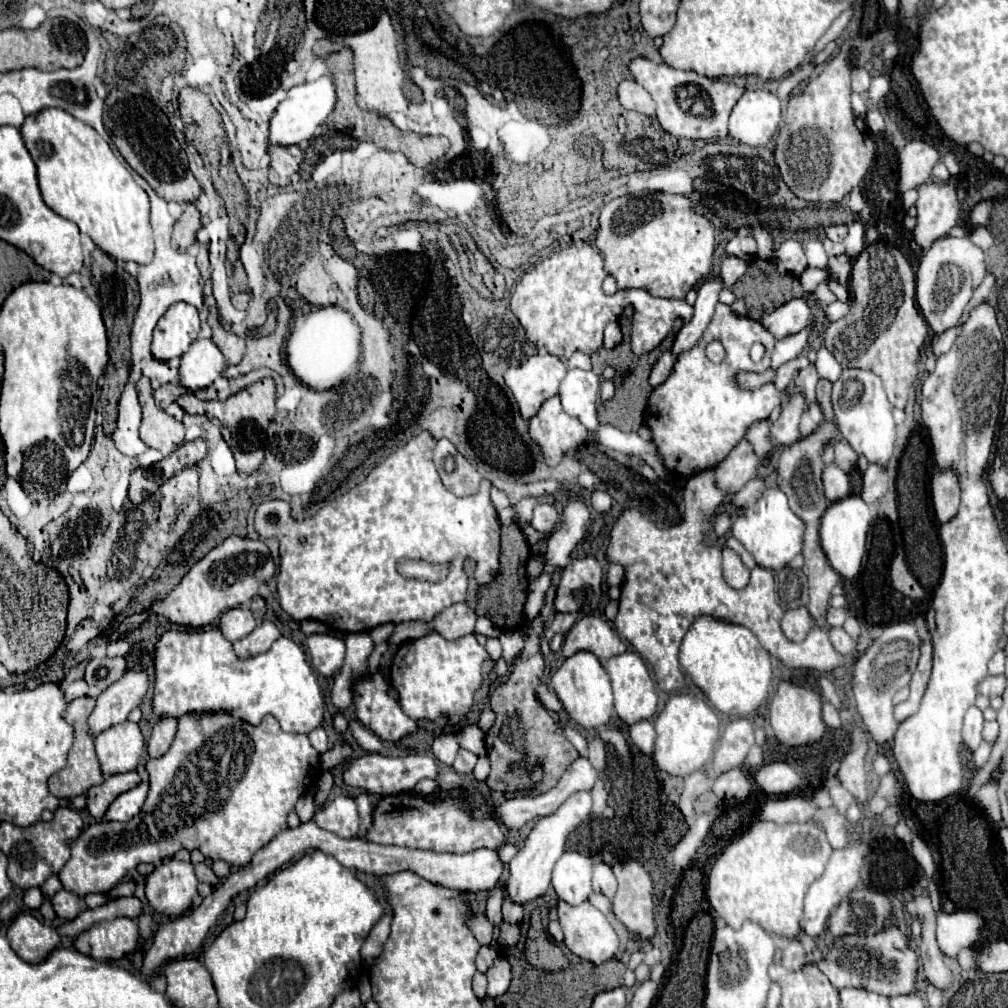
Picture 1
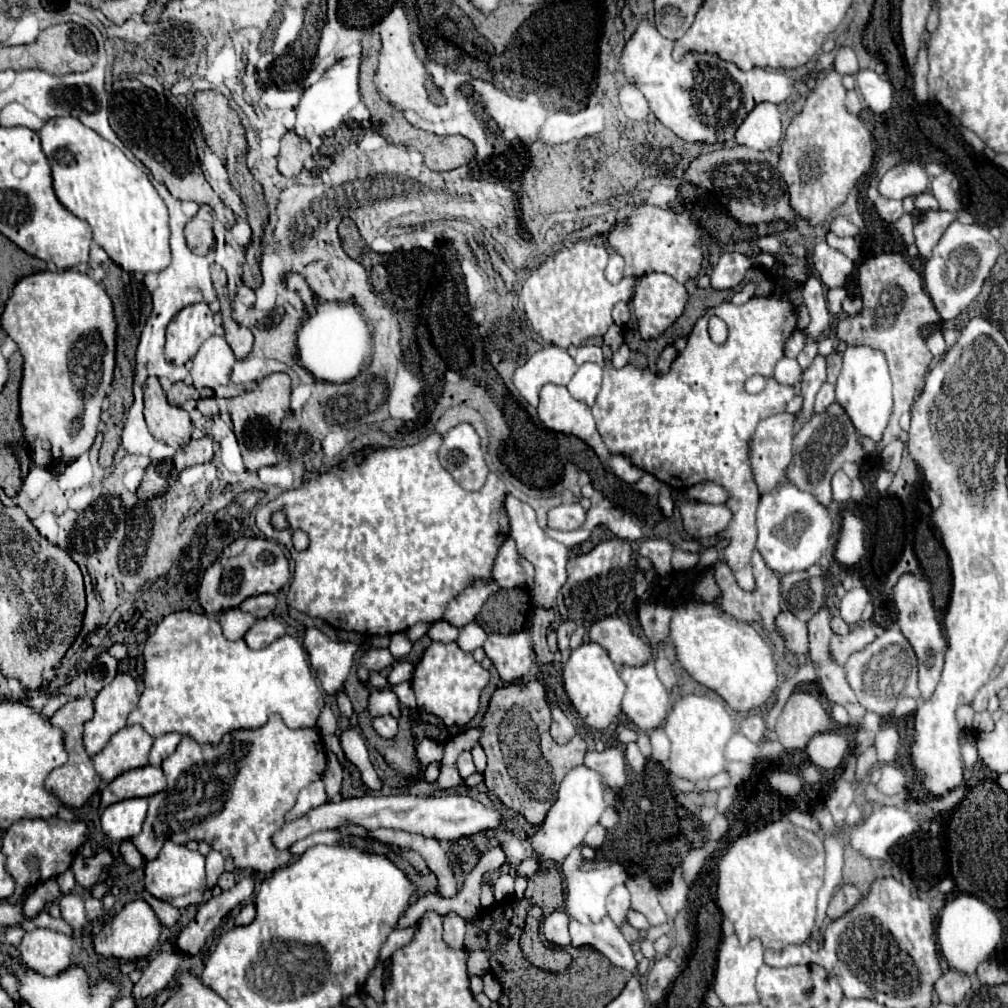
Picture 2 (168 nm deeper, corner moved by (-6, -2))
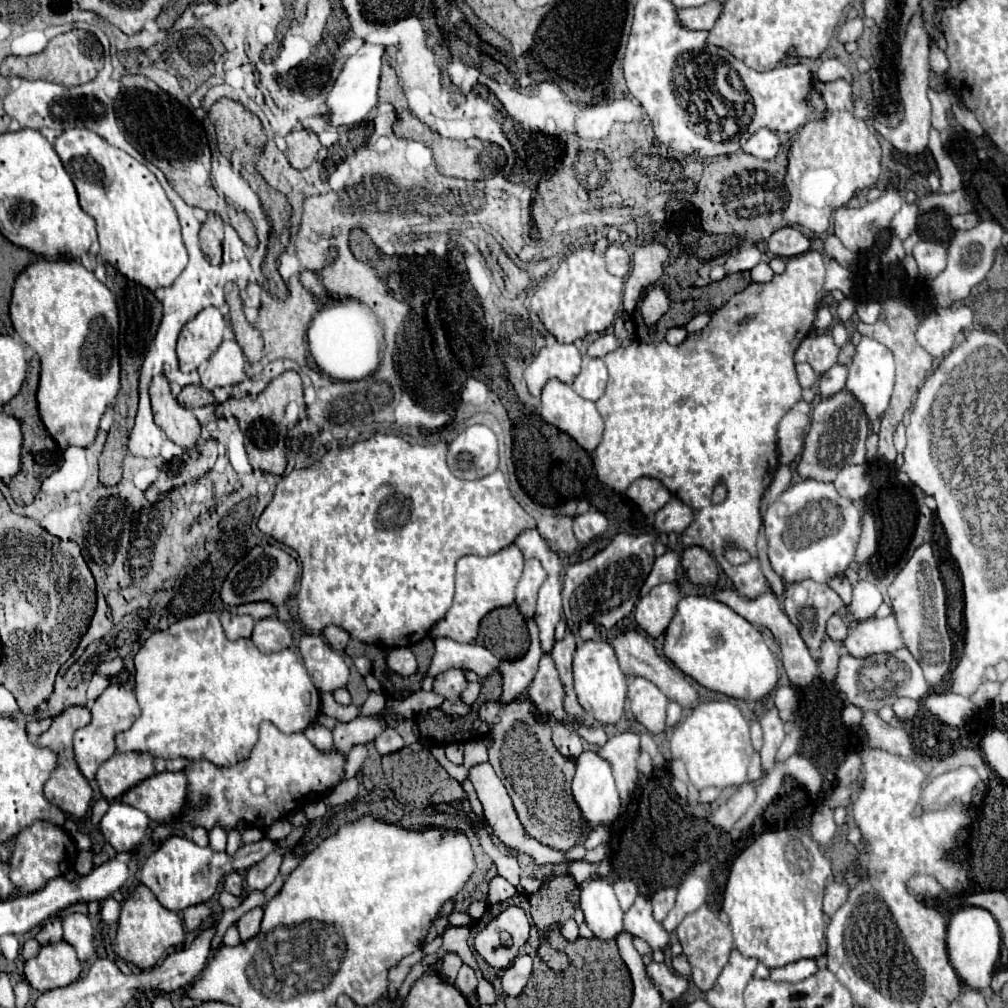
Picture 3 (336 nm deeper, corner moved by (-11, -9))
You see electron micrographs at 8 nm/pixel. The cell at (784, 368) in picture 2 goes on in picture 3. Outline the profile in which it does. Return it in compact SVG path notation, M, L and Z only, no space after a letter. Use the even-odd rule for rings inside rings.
M798 363L798 365L796 365L796 373L798 373L798 383L800 383L802 389L816 385L816 379L818 379L818 377L816 377L816 373L810 369L810 365Z

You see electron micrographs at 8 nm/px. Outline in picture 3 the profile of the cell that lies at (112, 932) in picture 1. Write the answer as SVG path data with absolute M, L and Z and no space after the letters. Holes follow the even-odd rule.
M140 885L132 893L132 897L122 905L116 933L118 957L122 957L126 963L132 963L138 969L150 969L158 963L158 959L164 955L168 947L176 947L182 941L184 941L184 925L180 915L164 909L160 901L154 897L154 893L144 885Z

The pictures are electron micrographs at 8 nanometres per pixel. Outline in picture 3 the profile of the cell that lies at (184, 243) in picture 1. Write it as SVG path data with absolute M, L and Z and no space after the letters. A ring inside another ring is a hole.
M210 213L200 229L200 247L212 265L222 263L222 219Z

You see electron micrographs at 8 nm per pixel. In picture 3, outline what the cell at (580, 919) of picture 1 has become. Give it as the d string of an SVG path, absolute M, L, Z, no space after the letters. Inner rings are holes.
M650 963L646 965L646 973L664 1001L674 1001L688 989L688 979L676 975L666 963Z

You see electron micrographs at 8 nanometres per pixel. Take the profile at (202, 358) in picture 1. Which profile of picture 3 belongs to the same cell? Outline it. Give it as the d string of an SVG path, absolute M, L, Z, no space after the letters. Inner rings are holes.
M222 341L222 345L212 353L202 371L202 387L214 391L216 387L238 385L244 379L246 357L236 341Z

